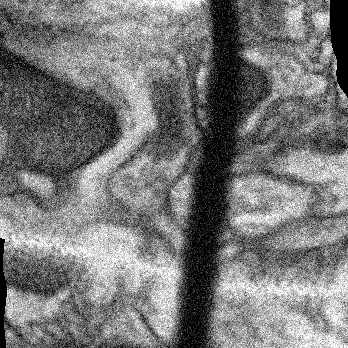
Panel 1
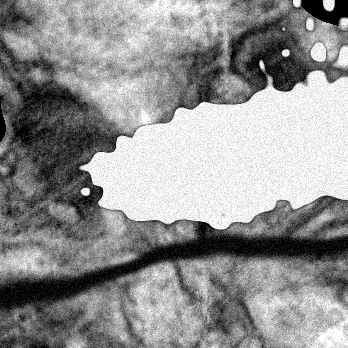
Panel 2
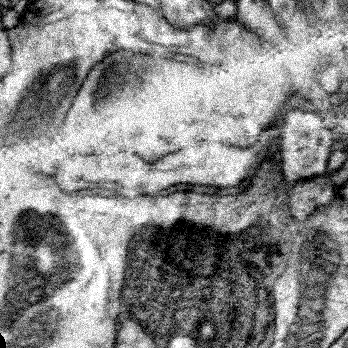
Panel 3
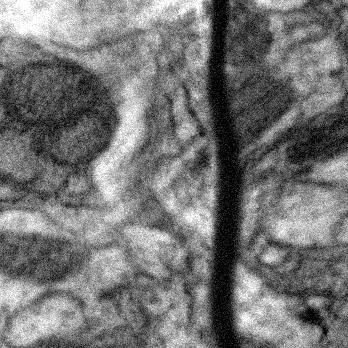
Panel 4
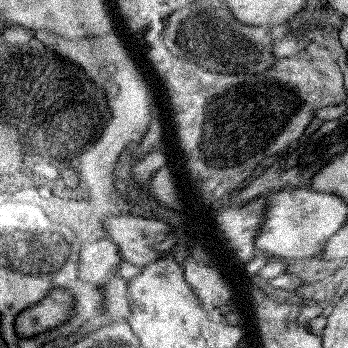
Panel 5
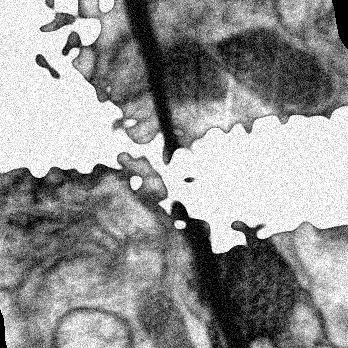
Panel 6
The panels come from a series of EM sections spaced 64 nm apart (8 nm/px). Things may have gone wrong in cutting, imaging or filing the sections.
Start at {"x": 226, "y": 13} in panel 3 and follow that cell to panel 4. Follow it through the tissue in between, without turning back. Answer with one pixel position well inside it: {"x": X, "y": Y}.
{"x": 262, "y": 241}

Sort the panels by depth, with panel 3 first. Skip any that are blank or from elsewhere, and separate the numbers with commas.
3, 6, 4, 5, 2, 1

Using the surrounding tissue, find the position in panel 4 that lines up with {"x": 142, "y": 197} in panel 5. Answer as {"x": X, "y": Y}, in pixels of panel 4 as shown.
{"x": 148, "y": 204}

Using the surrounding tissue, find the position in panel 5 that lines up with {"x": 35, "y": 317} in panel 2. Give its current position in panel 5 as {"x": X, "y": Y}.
{"x": 31, "y": 330}

